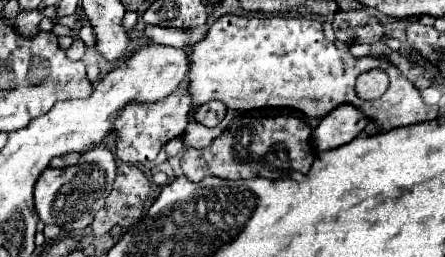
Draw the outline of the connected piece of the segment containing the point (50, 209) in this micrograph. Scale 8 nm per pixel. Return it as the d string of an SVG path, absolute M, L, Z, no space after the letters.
M105 145L89 149L81 155L81 161L69 169L45 169L35 183L35 211L45 225L59 225L65 231L85 229L95 213L103 207L115 179L115 159Z

